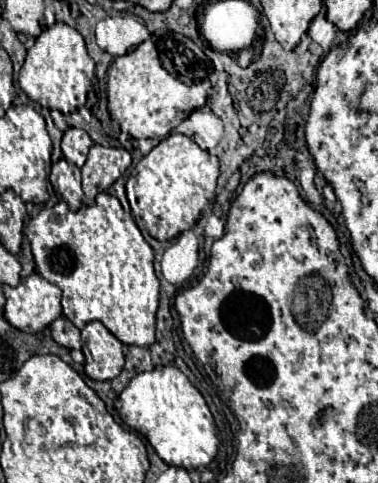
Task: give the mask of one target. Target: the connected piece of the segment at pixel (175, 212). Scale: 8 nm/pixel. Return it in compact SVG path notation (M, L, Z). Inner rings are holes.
M171 132L167 138L163 138L147 156L139 160L139 164L129 174L125 186L132 215L145 240L149 243L145 232L157 240L173 240L183 230L189 230L191 226L195 226L195 222L201 216L201 210L215 196L217 176L219 176L217 156L211 156L209 152L201 150L189 136Z

